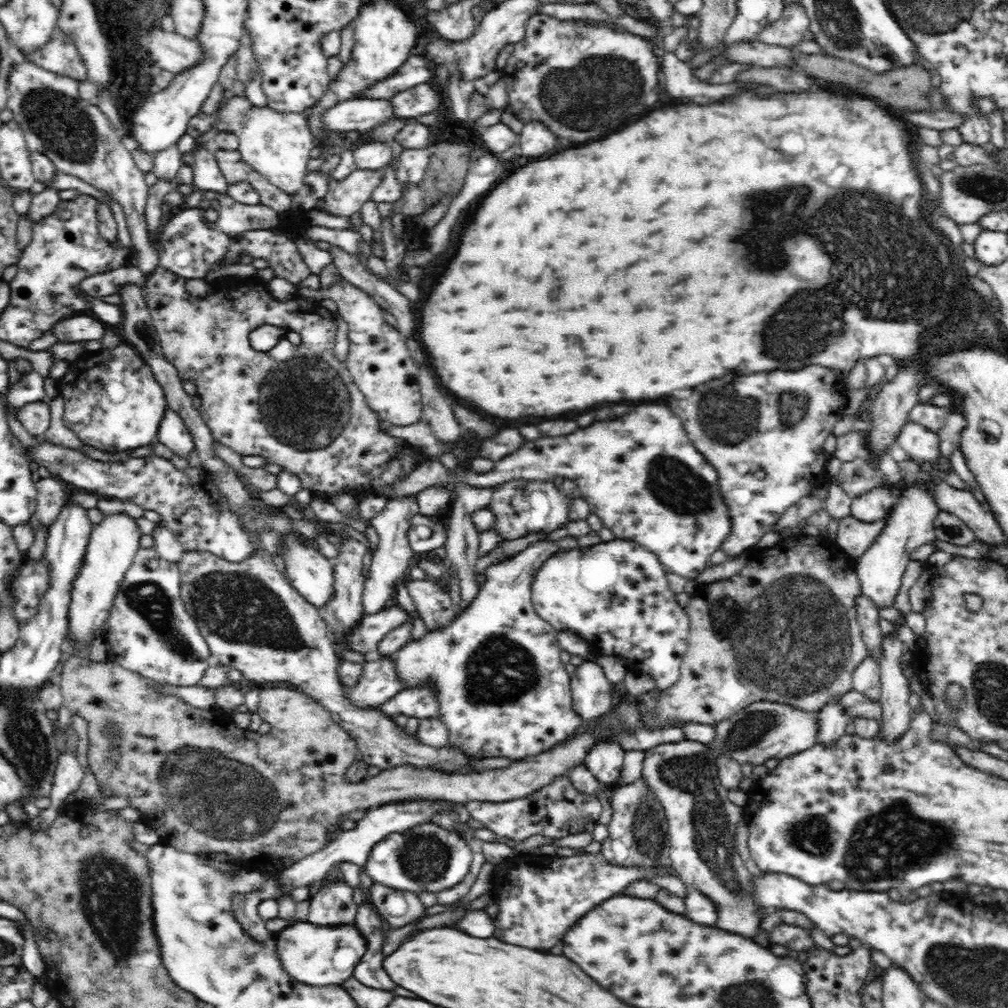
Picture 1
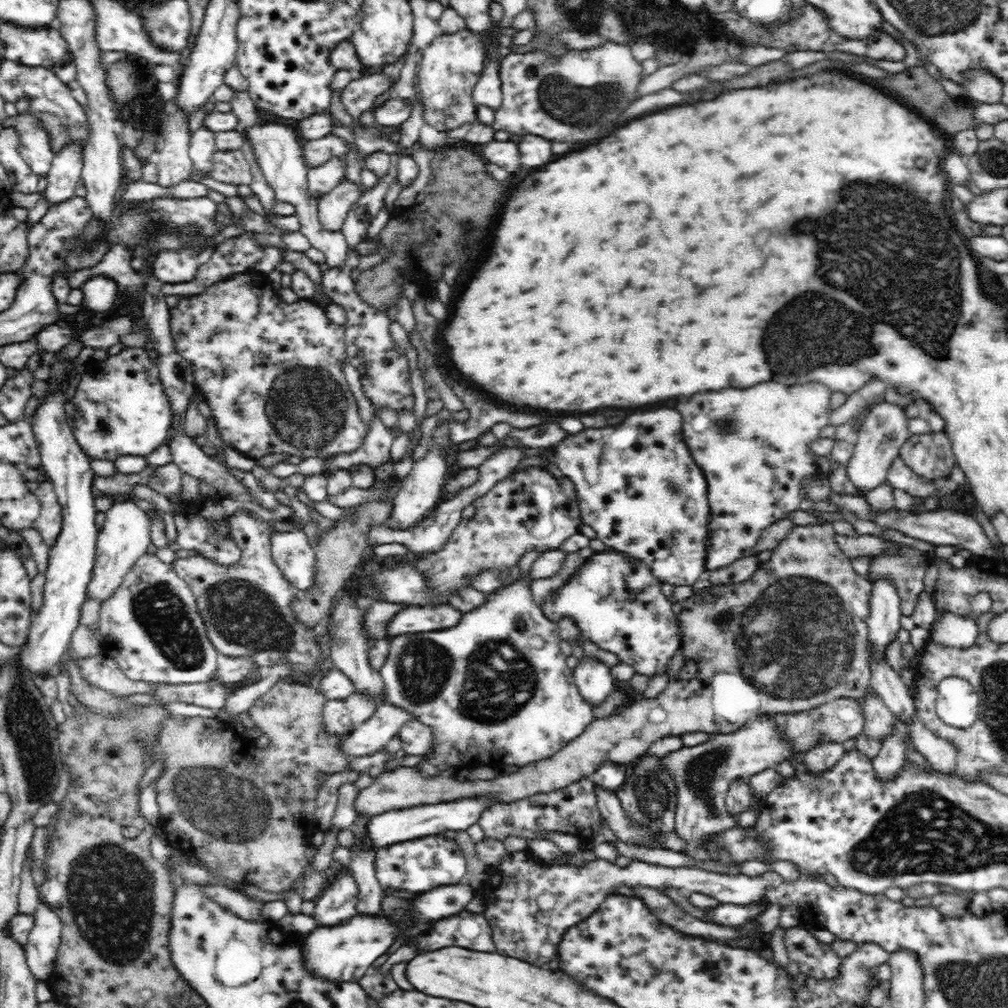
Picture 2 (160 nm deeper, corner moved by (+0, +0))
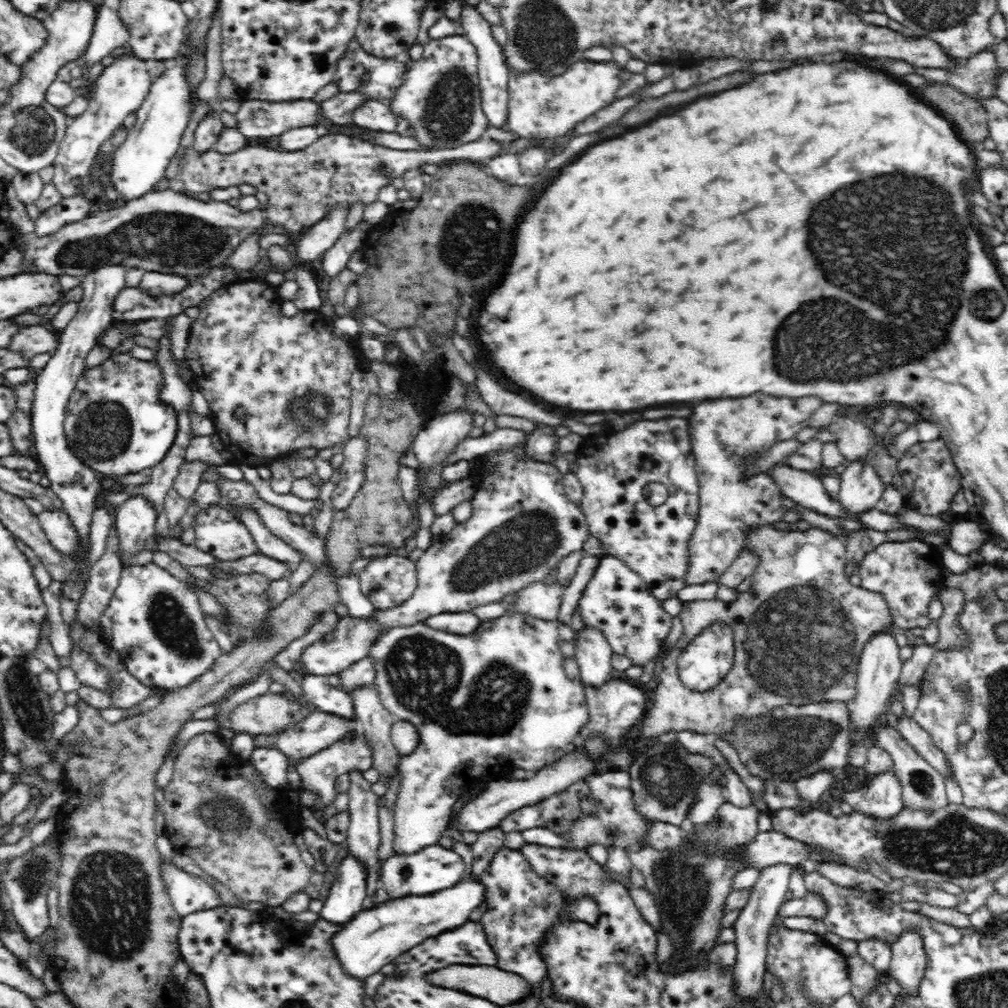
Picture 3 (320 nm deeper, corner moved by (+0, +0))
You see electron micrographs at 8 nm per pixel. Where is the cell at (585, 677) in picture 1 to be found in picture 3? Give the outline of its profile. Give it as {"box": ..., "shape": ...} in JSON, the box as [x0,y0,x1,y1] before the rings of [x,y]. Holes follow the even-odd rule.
{"box":[573,624,617,690],"shape":[[[584,624],[575,632],[573,648],[579,679],[586,686],[598,690],[617,676],[612,667],[614,651],[602,631]]]}

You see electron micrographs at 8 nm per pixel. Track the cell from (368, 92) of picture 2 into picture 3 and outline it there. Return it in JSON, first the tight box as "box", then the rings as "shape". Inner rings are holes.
{"box":[320,92,368,126],"shape":[[[358,92],[338,93],[336,96],[320,103],[320,121],[325,120],[329,126],[350,124],[352,112],[368,98]]]}

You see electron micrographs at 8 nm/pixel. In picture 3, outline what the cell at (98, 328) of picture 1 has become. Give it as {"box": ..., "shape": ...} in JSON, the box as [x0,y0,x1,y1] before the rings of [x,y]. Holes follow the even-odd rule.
{"box":[6,325,59,368],"shape":[[[43,325],[30,326],[18,330],[10,344],[6,348],[12,352],[18,352],[24,359],[24,367],[30,368],[30,360],[42,352],[52,353],[56,350],[59,335],[56,332],[46,330]]]}

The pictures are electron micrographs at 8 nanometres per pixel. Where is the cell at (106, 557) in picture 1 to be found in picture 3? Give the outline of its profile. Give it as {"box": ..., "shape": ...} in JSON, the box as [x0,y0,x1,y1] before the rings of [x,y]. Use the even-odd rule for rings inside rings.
{"box":[115,494,157,558],"shape":[[[134,494],[115,512],[115,526],[119,536],[121,558],[132,558],[145,548],[145,543],[155,536],[157,510],[141,494]]]}

